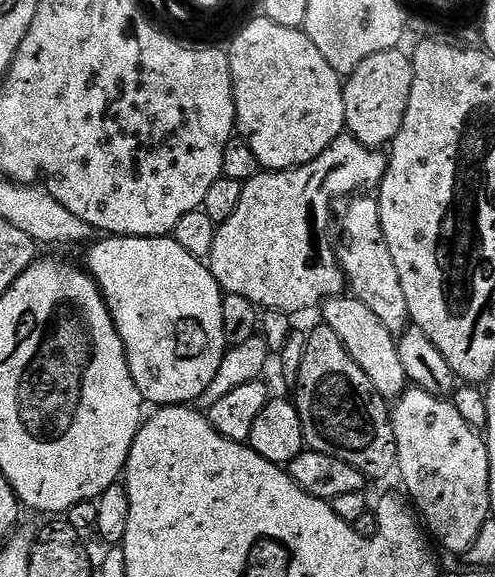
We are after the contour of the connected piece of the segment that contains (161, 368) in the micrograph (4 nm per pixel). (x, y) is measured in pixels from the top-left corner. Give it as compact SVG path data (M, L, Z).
M105 236L94 241L88 250L88 273L93 275L93 281L105 297L111 320L125 345L129 371L142 399L146 403L154 402L152 405L157 408L196 403L215 379L227 351L223 332L223 291L208 265L181 248L173 236Z

